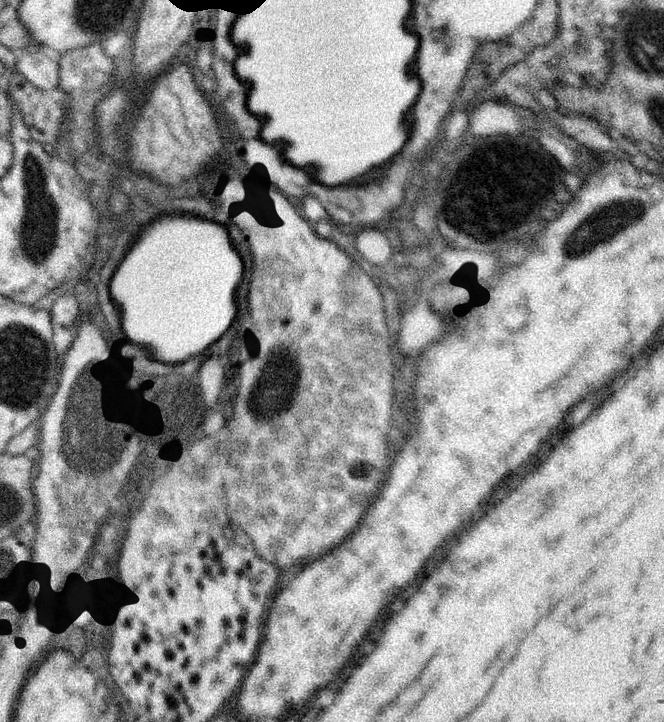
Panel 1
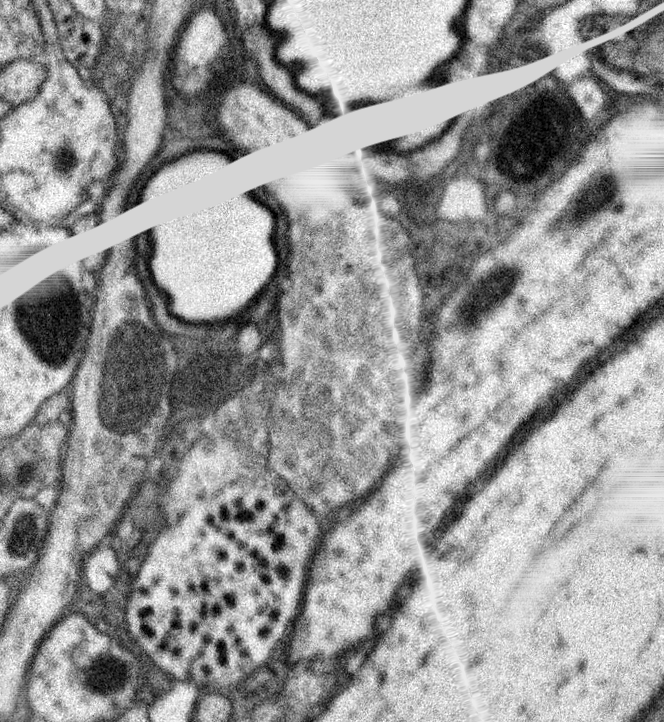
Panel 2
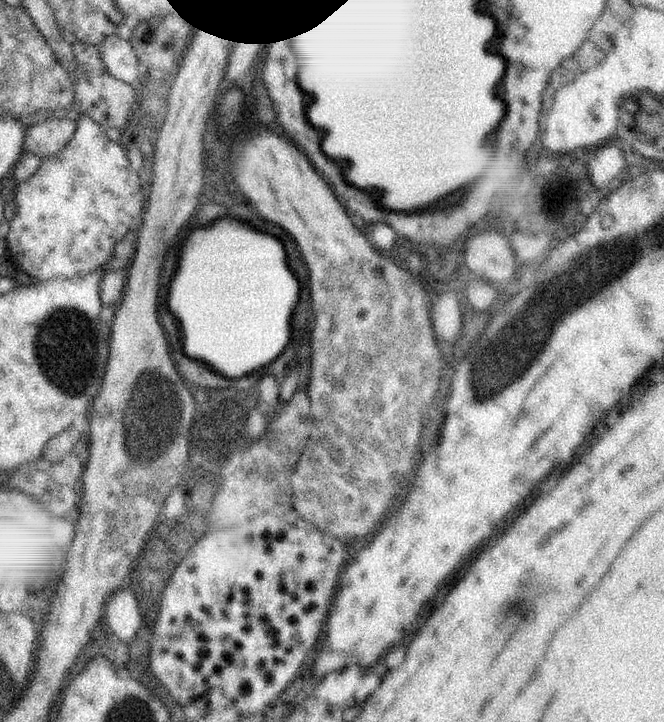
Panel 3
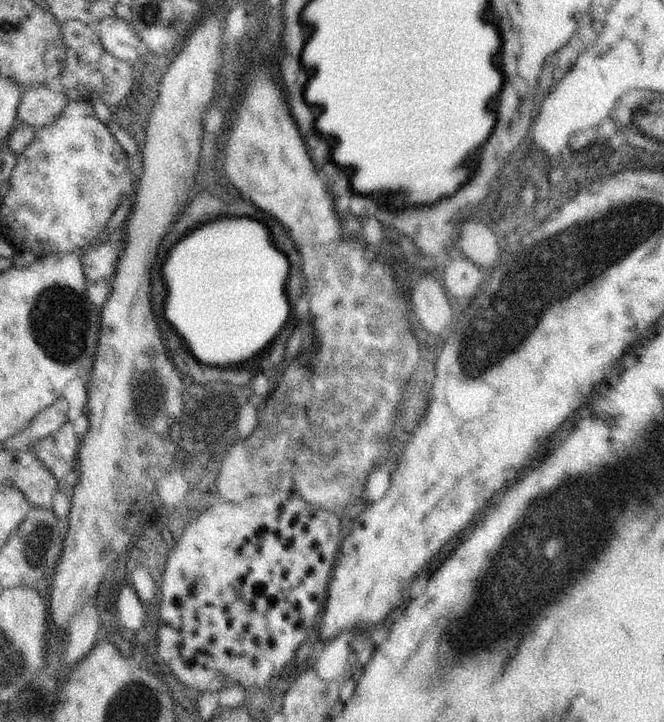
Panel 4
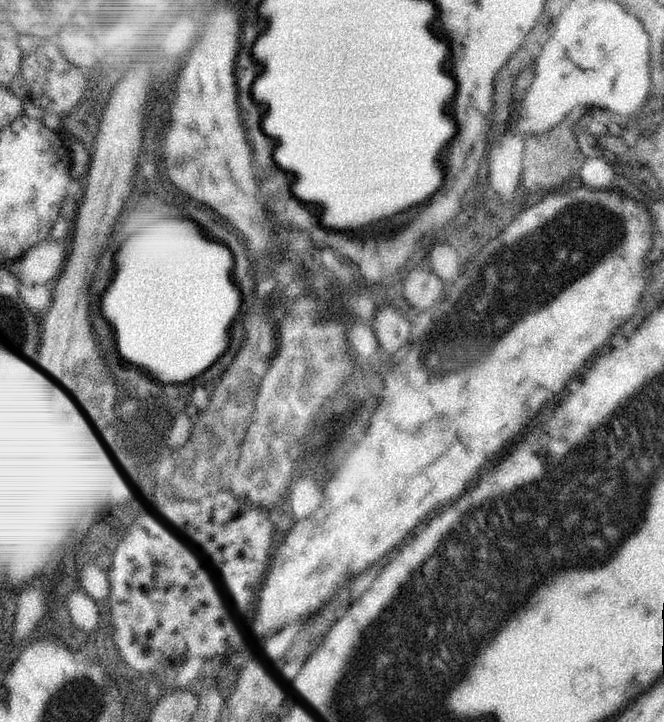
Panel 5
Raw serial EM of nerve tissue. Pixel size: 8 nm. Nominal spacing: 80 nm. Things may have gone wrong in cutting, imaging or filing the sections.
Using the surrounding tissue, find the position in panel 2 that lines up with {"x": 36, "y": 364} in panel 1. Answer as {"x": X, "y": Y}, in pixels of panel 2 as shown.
{"x": 65, "y": 320}

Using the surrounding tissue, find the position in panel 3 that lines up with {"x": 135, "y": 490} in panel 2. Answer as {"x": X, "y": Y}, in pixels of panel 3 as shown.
{"x": 150, "y": 530}

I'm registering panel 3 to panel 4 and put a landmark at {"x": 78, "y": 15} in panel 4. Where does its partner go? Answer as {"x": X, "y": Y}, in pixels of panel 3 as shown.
{"x": 90, "y": 37}

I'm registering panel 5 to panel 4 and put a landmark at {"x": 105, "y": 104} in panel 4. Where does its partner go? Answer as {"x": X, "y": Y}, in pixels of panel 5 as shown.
{"x": 54, "y": 114}

